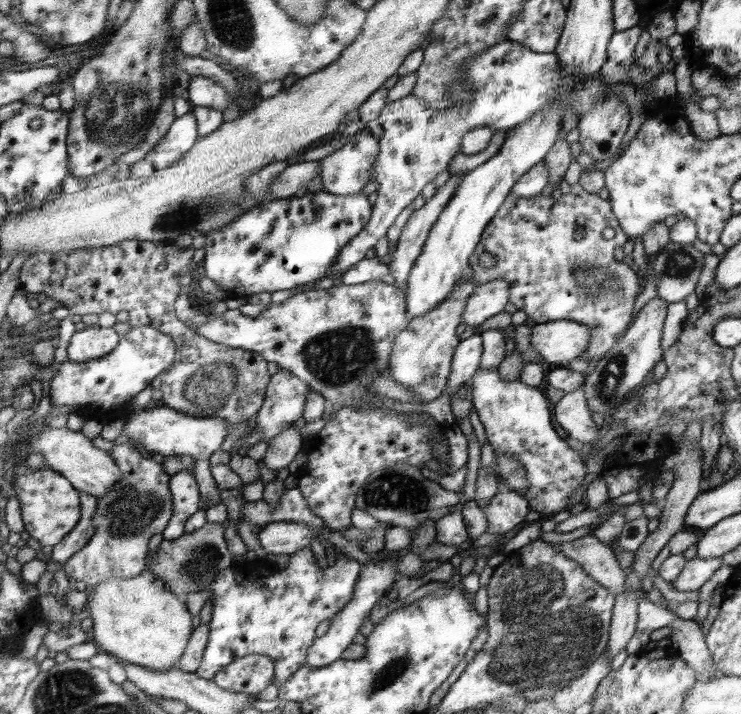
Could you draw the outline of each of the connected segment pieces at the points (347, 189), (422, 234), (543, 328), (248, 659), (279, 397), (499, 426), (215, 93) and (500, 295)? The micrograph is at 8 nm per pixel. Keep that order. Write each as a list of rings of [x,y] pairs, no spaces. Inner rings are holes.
[[[364,129],[356,133],[339,150],[334,151],[326,158],[318,161],[320,164],[320,177],[324,184],[324,191],[331,191],[335,195],[350,196],[360,194],[364,186],[372,181],[374,175],[374,163],[378,157],[379,139],[372,135],[371,131]]]
[[[465,174],[451,175],[430,199],[422,203],[422,207],[414,210],[404,225],[396,250],[392,254],[392,261],[388,263],[390,274],[395,278],[395,285],[400,286],[404,292],[404,282],[407,282],[411,268],[414,266],[416,257],[421,253],[430,229],[446,208],[447,202],[454,196],[462,177],[465,177]]]
[[[548,321],[536,323],[531,329],[531,345],[549,367],[565,366],[580,358],[591,341],[590,327],[581,322]]]
[[[250,654],[237,658],[212,678],[224,690],[258,695],[273,682],[275,668],[269,656]]]
[[[283,368],[271,376],[257,418],[257,425],[263,432],[261,441],[267,442],[285,428],[293,426],[303,415],[310,391],[311,388],[303,380]]]
[[[478,369],[472,377],[472,400],[479,419],[485,428],[485,433],[494,452],[510,453],[517,458],[517,461],[526,469],[528,477],[528,493],[524,497],[531,506],[531,511],[539,512],[544,518],[551,518],[564,511],[566,498],[584,482],[586,466],[578,452],[568,448],[568,444],[556,434],[550,422],[550,408],[548,408],[548,397],[544,392],[520,379],[508,381],[504,379],[496,369]]]
[[[204,76],[190,78],[188,101],[192,107],[213,108],[222,113],[226,108],[231,107],[230,96],[228,96],[226,88],[218,86],[218,84]]]
[[[495,280],[475,287],[468,298],[464,309],[463,321],[465,326],[476,326],[504,311],[510,301],[511,286],[505,280]]]

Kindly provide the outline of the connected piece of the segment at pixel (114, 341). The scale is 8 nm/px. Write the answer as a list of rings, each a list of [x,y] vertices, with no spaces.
[[[86,326],[76,331],[67,347],[67,357],[76,362],[88,362],[106,357],[118,345],[118,334],[112,327]]]

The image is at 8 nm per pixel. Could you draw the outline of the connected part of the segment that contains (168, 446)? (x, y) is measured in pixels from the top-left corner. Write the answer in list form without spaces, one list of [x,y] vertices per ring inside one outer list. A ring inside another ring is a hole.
[[[166,405],[134,411],[127,419],[122,434],[140,442],[150,452],[159,452],[166,457],[188,455],[195,458],[193,477],[199,486],[200,499],[208,508],[221,504],[218,487],[210,470],[210,457],[218,452],[224,438],[232,430],[226,419],[220,417],[197,417],[184,414]]]

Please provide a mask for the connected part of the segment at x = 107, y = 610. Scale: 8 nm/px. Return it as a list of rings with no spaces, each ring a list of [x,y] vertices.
[[[148,570],[135,578],[106,579],[94,589],[92,599],[88,602],[89,617],[94,620],[90,631],[91,641],[99,648],[99,652],[115,656],[124,663],[144,666],[150,670],[168,670],[179,666],[187,651],[188,638],[193,634],[192,614],[188,612],[186,604],[174,596],[164,580],[156,578],[156,575]]]

